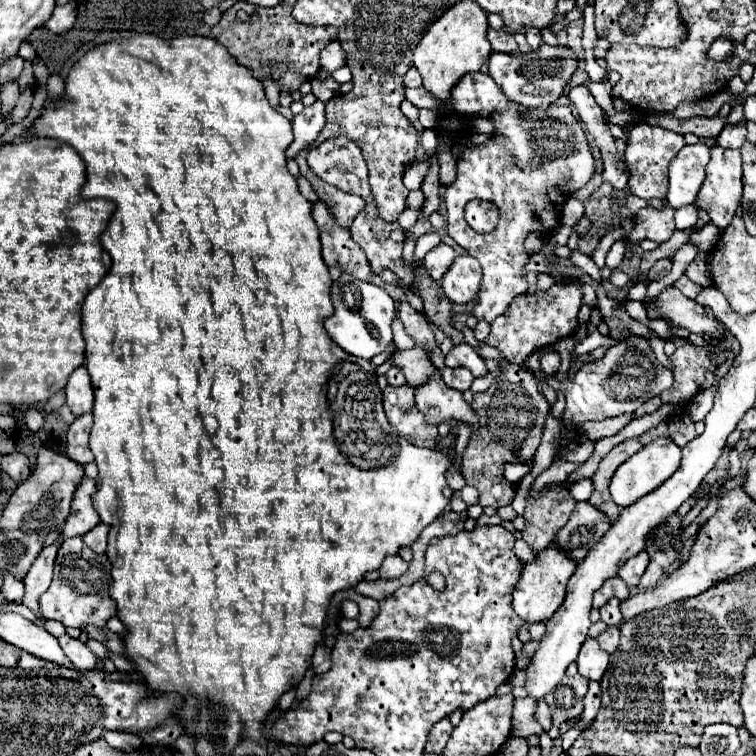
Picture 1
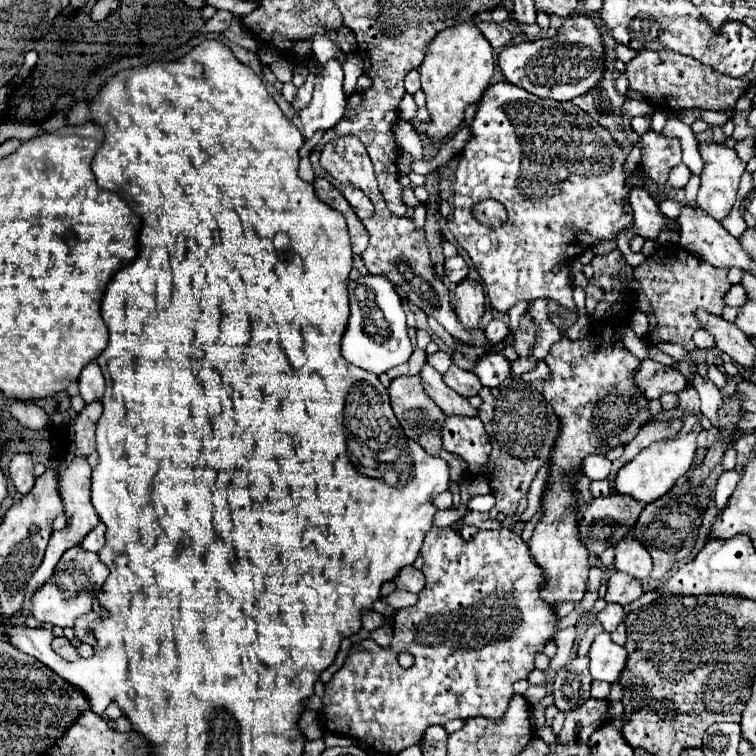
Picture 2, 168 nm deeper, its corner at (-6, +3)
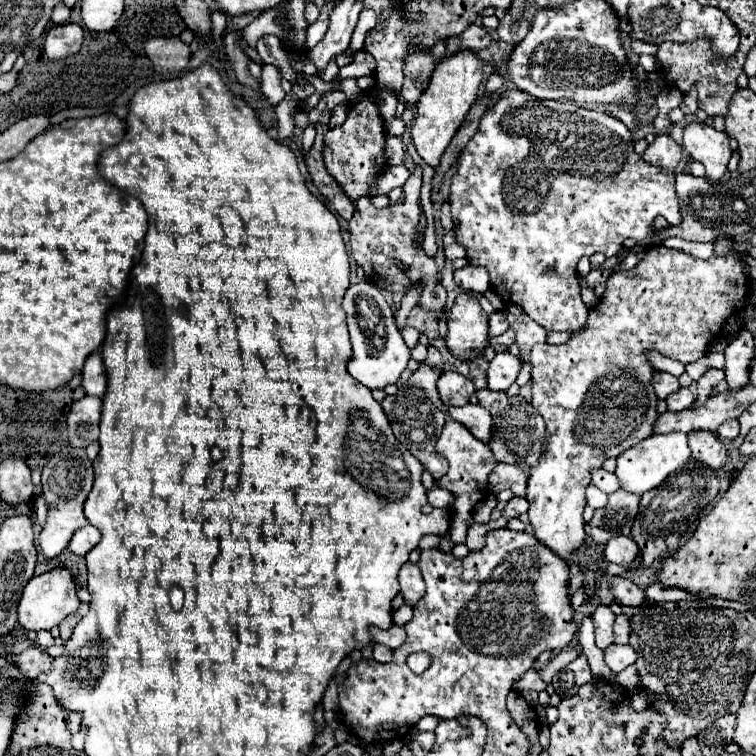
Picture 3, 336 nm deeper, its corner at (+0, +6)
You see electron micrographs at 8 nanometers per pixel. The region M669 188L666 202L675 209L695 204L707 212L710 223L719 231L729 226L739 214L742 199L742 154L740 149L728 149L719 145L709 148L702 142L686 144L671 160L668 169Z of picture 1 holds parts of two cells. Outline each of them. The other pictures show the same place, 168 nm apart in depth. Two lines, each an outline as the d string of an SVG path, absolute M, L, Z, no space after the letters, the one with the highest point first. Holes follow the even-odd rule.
M702 142L686 144L671 160L666 202L675 209L693 204L705 181L710 148Z
M719 145L710 148L710 159L706 166L706 176L695 199L695 206L707 212L710 223L719 231L729 226L739 214L742 199L742 154L740 149L728 149Z

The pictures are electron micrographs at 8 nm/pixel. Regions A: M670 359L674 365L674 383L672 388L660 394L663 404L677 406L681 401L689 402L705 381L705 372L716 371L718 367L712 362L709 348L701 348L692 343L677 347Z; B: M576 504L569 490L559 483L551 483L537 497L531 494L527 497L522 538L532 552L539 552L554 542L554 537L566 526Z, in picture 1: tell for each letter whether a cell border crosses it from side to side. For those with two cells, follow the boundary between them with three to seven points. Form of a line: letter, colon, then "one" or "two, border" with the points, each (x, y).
A: one
B: one

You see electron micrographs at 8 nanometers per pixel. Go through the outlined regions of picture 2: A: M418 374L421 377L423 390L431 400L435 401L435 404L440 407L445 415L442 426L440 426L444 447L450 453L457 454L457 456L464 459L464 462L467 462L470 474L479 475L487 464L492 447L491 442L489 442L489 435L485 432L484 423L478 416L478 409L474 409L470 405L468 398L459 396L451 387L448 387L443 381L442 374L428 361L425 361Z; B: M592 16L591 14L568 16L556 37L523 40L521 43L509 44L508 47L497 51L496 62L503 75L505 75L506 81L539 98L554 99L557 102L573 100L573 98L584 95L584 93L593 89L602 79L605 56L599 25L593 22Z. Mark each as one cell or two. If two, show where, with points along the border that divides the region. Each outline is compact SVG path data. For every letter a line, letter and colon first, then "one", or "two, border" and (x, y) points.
A: two, border (445, 415), (448, 413), (477, 416)
B: one

